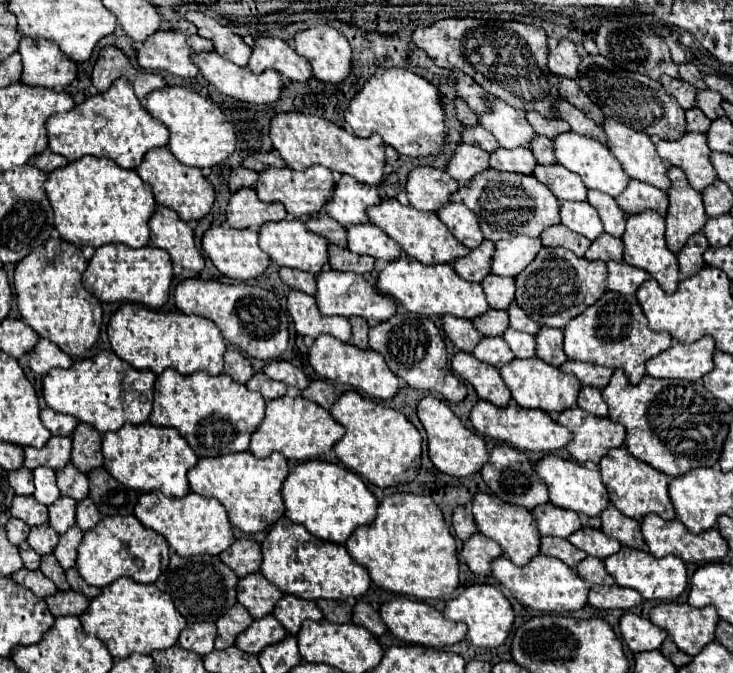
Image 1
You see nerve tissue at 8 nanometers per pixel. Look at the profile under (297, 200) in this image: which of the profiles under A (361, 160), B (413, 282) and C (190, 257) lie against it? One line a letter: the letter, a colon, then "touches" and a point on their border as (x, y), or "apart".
A: touches (313, 165)
B: apart
C: apart

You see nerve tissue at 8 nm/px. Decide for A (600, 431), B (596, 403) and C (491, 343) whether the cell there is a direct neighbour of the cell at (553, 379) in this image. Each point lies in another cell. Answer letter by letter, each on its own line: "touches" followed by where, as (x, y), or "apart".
A: touches (566, 409)
B: touches (577, 395)
C: touches (506, 363)

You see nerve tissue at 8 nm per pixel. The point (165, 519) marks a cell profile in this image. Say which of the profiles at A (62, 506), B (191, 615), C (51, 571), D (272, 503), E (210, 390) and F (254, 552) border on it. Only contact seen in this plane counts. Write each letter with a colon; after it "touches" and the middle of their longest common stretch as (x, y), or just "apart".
A: apart
B: touches (193, 555)
C: apart
D: touches (219, 501)
E: apart
F: touches (226, 548)

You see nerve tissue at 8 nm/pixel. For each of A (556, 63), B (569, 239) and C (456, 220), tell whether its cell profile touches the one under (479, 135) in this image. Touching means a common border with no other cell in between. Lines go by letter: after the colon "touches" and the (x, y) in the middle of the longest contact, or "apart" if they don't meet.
A: apart
B: apart
C: apart

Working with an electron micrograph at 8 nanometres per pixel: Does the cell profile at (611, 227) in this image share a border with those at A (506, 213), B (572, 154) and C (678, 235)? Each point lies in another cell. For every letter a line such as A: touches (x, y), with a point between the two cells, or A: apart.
A: apart
B: touches (602, 192)
C: apart

